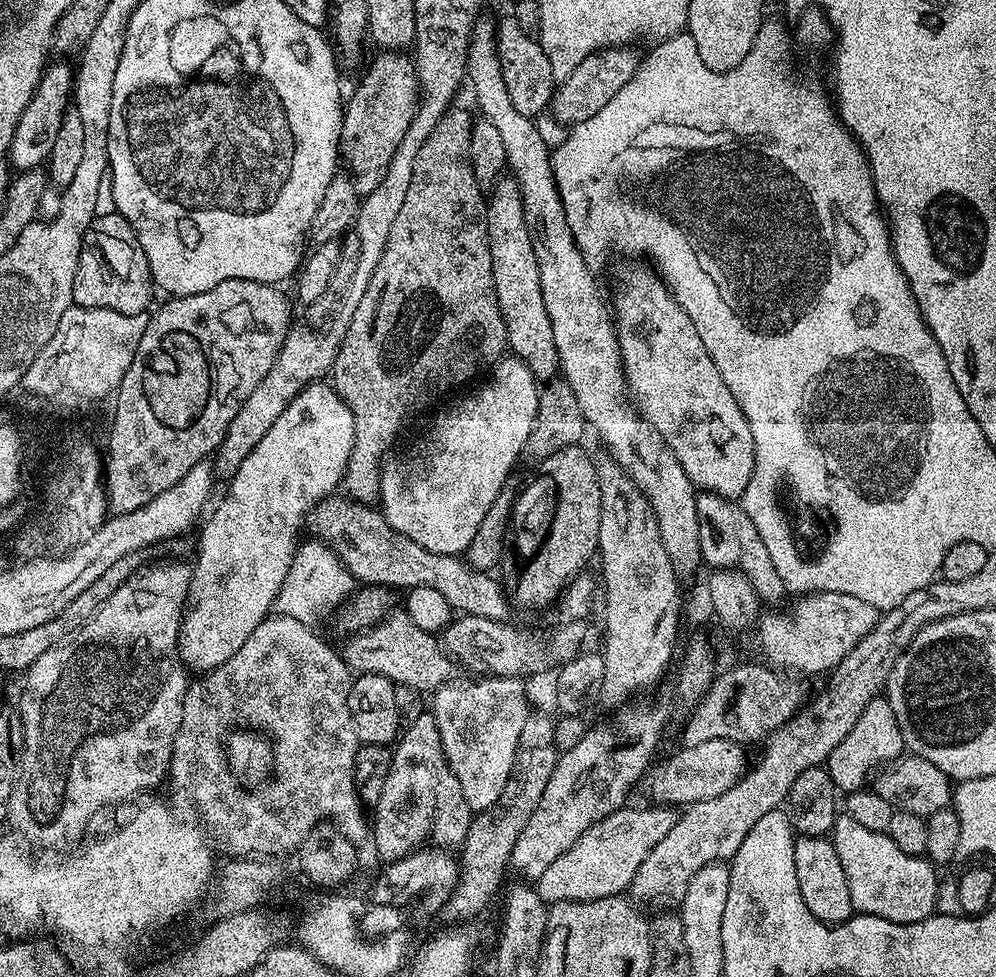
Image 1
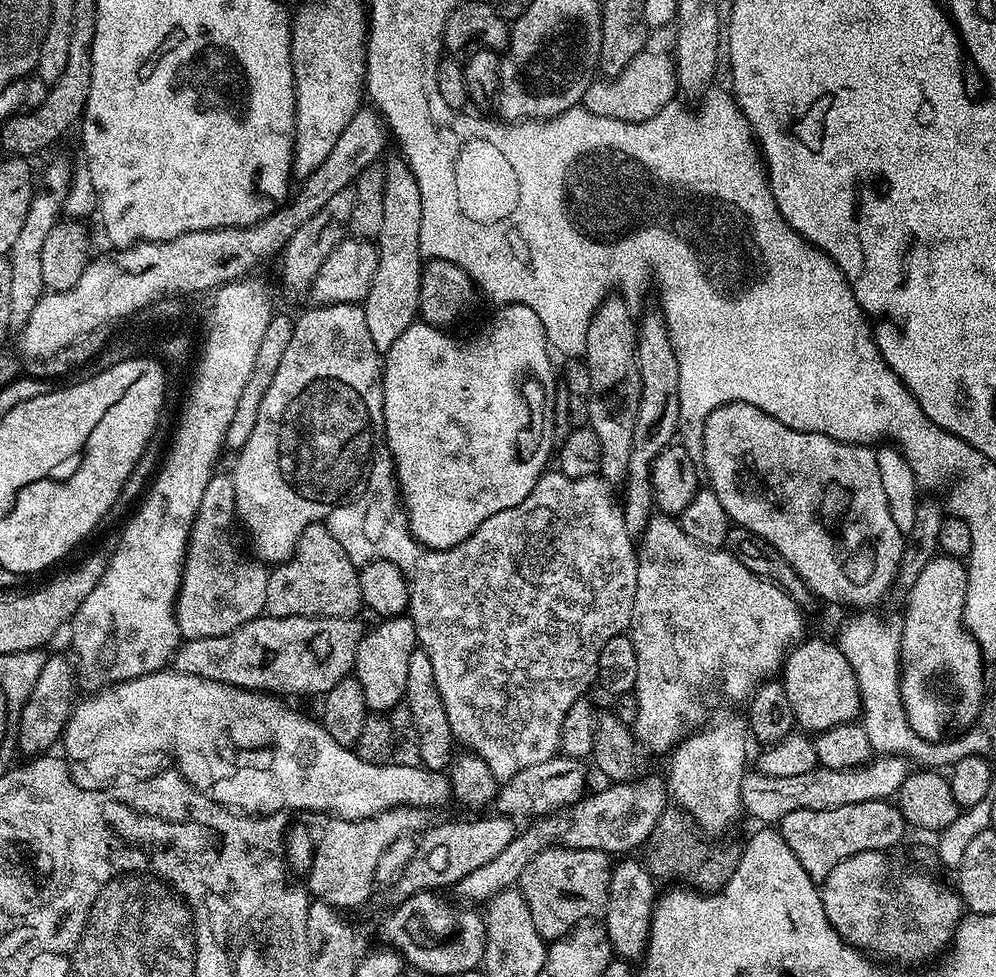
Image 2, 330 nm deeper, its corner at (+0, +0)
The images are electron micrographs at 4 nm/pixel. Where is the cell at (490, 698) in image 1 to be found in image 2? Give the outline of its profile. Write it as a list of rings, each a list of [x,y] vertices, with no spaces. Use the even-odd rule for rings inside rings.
[[[559,470],[545,471],[540,481],[534,486],[534,490],[530,490],[528,497],[522,502],[518,502],[518,506],[514,506],[510,510],[502,510],[498,514],[494,514],[494,518],[486,518],[486,522],[482,522],[482,526],[478,526],[478,530],[474,530],[474,534],[470,534],[470,538],[463,540],[458,546],[447,548],[446,550],[421,551],[418,566],[410,574],[407,615],[411,616],[414,622],[414,630],[416,631],[419,647],[430,658],[430,666],[434,666],[434,682],[438,686],[438,694],[442,698],[442,706],[446,706],[446,718],[450,718],[453,741],[457,745],[464,744],[460,746],[463,746],[478,758],[482,758],[482,762],[486,762],[486,766],[490,768],[490,774],[494,774],[494,778],[498,782],[508,780],[514,774],[518,774],[518,770],[526,770],[526,766],[534,766],[537,762],[546,762],[550,757],[560,752],[562,718],[566,718],[566,710],[570,710],[570,706],[574,706],[574,702],[582,699],[587,693],[584,691],[591,684],[594,684],[596,671],[598,670],[598,654],[602,654],[602,646],[606,646],[606,642],[610,642],[612,636],[618,636],[629,631],[632,622],[632,611],[634,610],[634,594],[638,590],[638,566],[636,565],[638,548],[634,543],[633,533],[628,532],[624,525],[623,507],[617,501],[616,504],[612,501],[612,488],[613,485],[599,474],[587,476],[586,478],[569,478],[561,474]]]

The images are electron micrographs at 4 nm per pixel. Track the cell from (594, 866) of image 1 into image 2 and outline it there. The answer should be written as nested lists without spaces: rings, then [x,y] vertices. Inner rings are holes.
[[[881,755],[860,768],[834,770],[818,766],[806,774],[793,774],[790,778],[764,776],[760,771],[752,770],[745,775],[741,784],[740,803],[743,811],[748,811],[754,819],[764,820],[760,822],[778,822],[794,810],[826,810],[854,802],[888,800],[895,797],[902,782],[906,782],[909,771],[909,761],[900,756]]]

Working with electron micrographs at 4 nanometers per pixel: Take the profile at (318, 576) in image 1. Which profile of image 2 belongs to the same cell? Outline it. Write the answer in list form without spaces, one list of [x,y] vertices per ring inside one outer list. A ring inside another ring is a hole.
[[[387,450],[377,451],[372,458],[372,469],[368,471],[368,483],[362,491],[346,504],[340,504],[328,516],[330,534],[338,538],[342,550],[352,563],[363,566],[375,560],[394,562],[398,570],[411,574],[418,566],[422,545],[412,537],[408,528],[408,517],[402,507],[400,486],[396,482],[396,467]]]

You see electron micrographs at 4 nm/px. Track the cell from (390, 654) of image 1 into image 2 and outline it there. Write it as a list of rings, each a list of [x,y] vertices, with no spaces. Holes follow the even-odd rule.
[[[327,523],[311,524],[302,530],[302,538],[294,554],[285,563],[275,565],[268,573],[266,582],[265,609],[270,616],[346,616],[349,618],[361,611],[360,573],[357,565],[342,550],[338,538],[330,534]]]

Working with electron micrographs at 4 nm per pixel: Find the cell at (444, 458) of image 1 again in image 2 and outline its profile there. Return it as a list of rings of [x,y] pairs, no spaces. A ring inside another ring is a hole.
[[[506,304],[500,312],[477,336],[469,340],[459,340],[451,336],[451,331],[435,324],[417,322],[411,324],[401,336],[394,341],[388,352],[382,356],[382,383],[384,386],[384,435],[383,443],[387,452],[392,455],[396,467],[396,482],[400,486],[402,507],[408,517],[408,528],[420,545],[428,550],[446,550],[462,543],[486,518],[494,518],[502,510],[510,510],[518,506],[534,490],[546,469],[549,467],[548,455],[553,455],[554,445],[552,431],[554,430],[554,398],[556,397],[557,373],[552,373],[552,360],[548,357],[550,345],[542,322],[530,306],[521,304]]]

